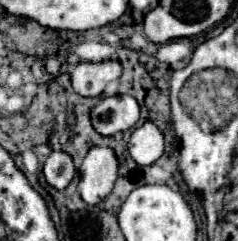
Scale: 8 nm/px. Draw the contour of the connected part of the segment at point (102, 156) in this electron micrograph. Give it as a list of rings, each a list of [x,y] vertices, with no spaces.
[[[92,146],[80,166],[80,196],[86,204],[104,200],[118,178],[118,160],[112,148]]]

